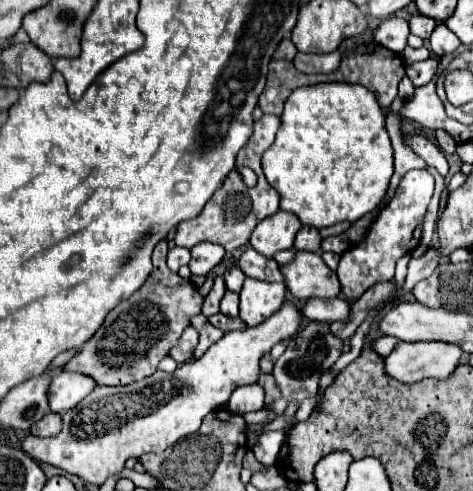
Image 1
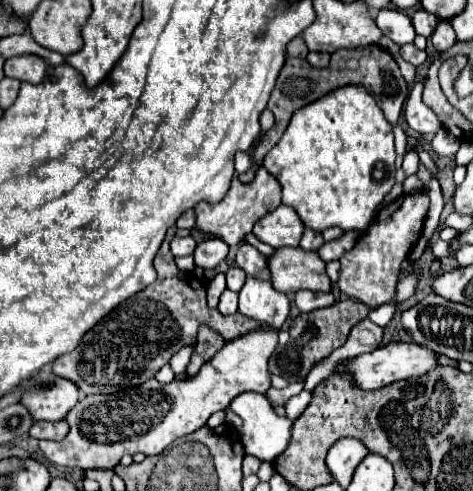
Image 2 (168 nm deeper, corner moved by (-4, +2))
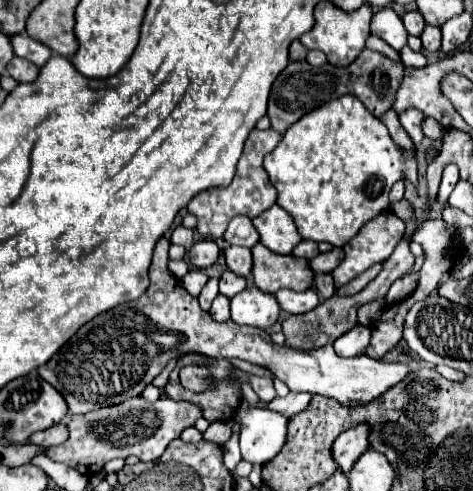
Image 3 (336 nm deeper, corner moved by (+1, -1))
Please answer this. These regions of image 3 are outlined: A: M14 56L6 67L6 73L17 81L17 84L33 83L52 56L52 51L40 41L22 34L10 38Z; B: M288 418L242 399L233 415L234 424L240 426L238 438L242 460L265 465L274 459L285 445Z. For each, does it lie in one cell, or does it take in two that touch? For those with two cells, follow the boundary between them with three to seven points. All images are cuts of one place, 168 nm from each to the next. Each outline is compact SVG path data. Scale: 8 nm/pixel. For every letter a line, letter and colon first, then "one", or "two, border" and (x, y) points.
A: two, border (14, 56), (26, 58), (39, 68)
B: one

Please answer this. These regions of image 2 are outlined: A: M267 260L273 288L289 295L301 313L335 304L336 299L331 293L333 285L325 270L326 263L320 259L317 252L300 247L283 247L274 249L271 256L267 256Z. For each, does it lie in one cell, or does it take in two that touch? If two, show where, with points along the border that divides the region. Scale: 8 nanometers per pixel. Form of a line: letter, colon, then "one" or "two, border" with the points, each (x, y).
A: two, border (330, 292), (298, 289), (291, 297)

